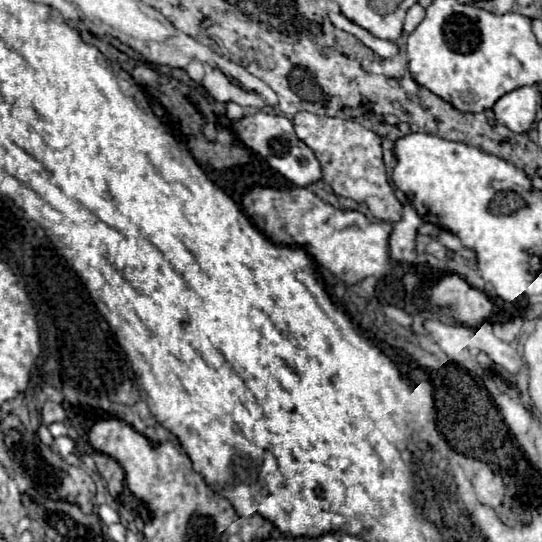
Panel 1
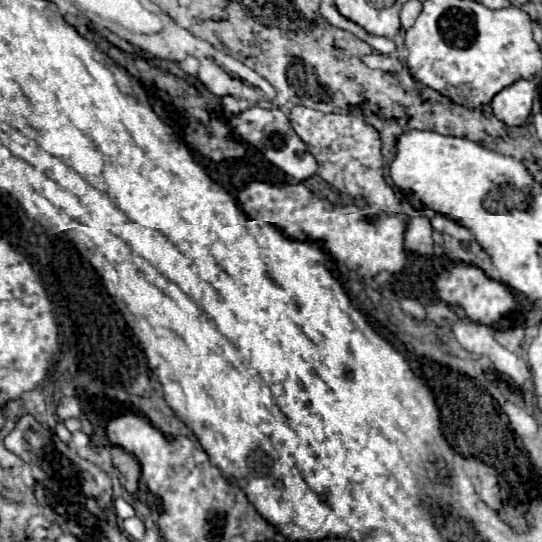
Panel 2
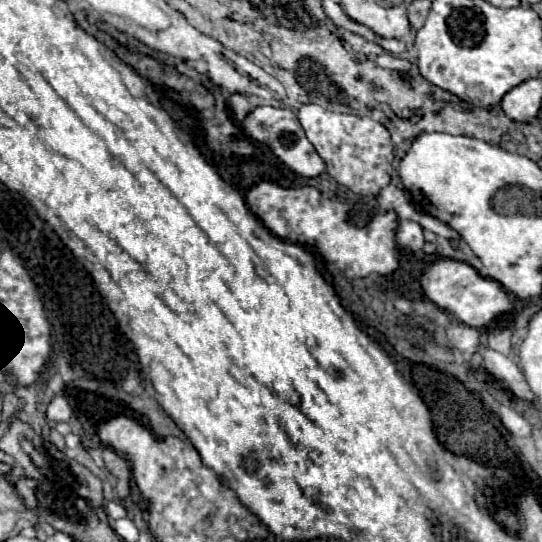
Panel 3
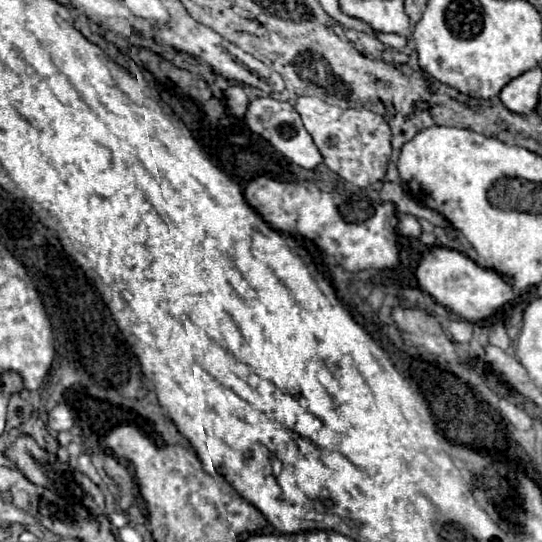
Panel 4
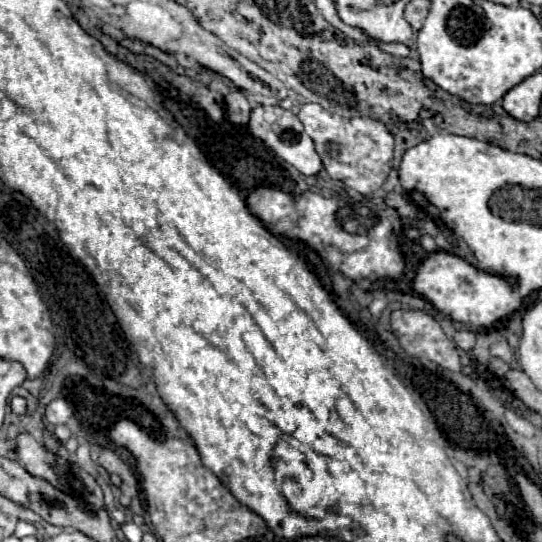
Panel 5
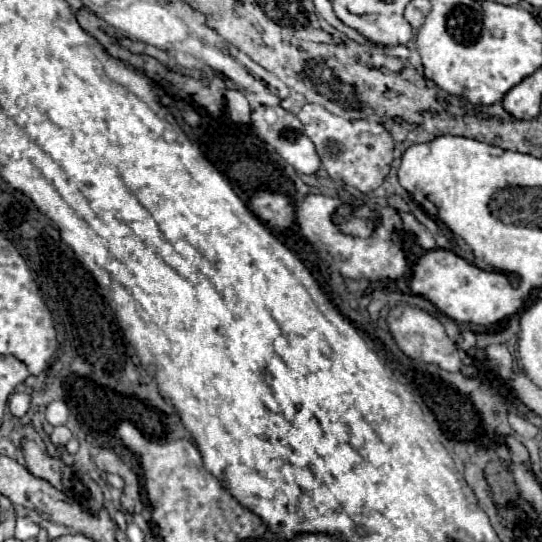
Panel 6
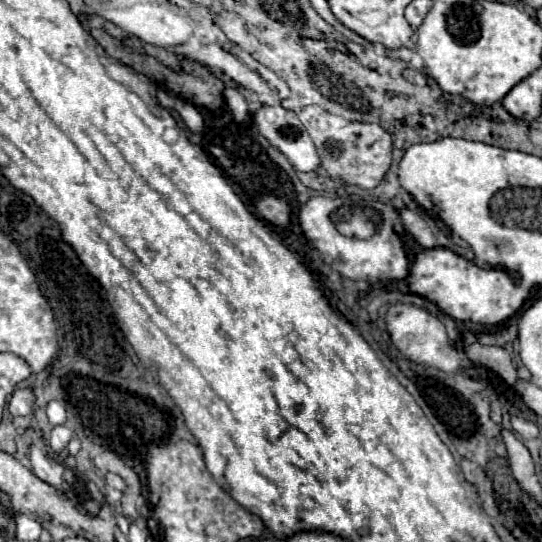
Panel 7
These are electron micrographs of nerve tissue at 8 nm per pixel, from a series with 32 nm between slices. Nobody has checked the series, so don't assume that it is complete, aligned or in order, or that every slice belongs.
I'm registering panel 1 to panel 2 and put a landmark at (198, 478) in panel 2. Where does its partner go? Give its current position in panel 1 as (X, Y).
(183, 484)

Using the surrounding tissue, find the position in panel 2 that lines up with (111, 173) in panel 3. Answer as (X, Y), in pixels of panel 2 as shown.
(102, 173)

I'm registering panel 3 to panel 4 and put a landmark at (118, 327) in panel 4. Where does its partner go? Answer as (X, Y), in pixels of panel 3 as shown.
(116, 320)

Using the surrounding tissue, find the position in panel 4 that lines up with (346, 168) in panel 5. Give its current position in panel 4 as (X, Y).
(344, 161)

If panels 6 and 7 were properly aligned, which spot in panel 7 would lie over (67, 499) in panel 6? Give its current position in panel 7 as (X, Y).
(67, 499)

